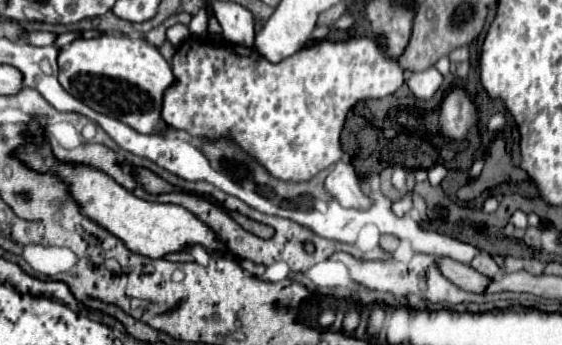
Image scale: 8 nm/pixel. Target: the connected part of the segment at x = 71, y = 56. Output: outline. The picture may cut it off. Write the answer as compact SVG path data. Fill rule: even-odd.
M114 34L80 38L60 50L58 68L62 88L92 110L112 118L116 116L142 134L158 132L156 126L162 122L162 94L174 82L174 74L156 46L146 44L142 38L132 40Z

